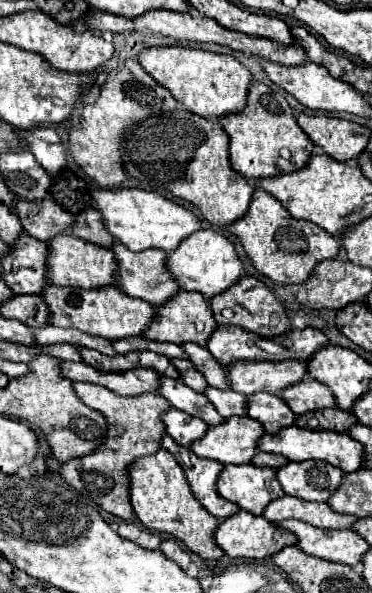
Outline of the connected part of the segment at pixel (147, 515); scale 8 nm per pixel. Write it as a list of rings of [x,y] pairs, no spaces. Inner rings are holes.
[[[157,450],[153,456],[143,456],[129,464],[129,494],[135,516],[149,530],[175,536],[201,558],[217,560],[223,556],[223,550],[213,540],[219,520],[215,516],[209,516],[209,512],[205,512],[205,508],[201,508],[201,504],[193,498],[181,466],[169,452]]]

